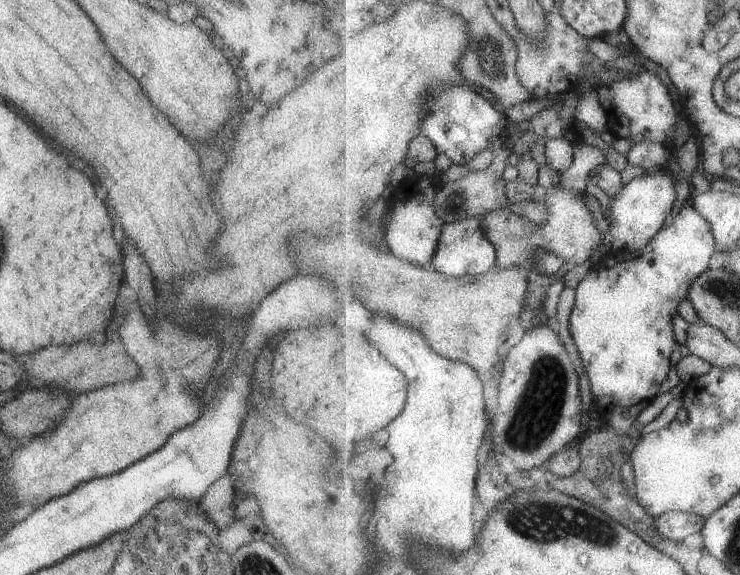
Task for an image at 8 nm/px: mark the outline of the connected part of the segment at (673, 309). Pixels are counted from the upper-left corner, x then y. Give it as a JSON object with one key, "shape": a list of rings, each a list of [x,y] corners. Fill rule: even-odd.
{"shape":[[[693,206],[682,208],[675,221],[664,227],[658,236],[632,260],[624,252],[610,256],[597,263],[596,270],[590,271],[576,288],[576,304],[570,317],[570,332],[582,352],[590,374],[592,394],[600,402],[602,417],[607,418],[611,427],[626,433],[634,432],[634,422],[647,408],[654,404],[662,384],[668,380],[674,362],[672,354],[678,341],[674,332],[674,316],[680,315],[682,303],[690,298],[694,282],[710,268],[714,254],[718,252],[714,225],[706,220]]]}

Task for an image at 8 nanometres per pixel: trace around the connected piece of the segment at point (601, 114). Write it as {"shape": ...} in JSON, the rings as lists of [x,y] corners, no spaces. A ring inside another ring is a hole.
{"shape":[[[596,87],[591,92],[584,94],[579,100],[576,107],[575,120],[577,124],[588,126],[594,134],[609,132],[608,122],[610,122],[604,106],[600,100],[600,94]]]}

